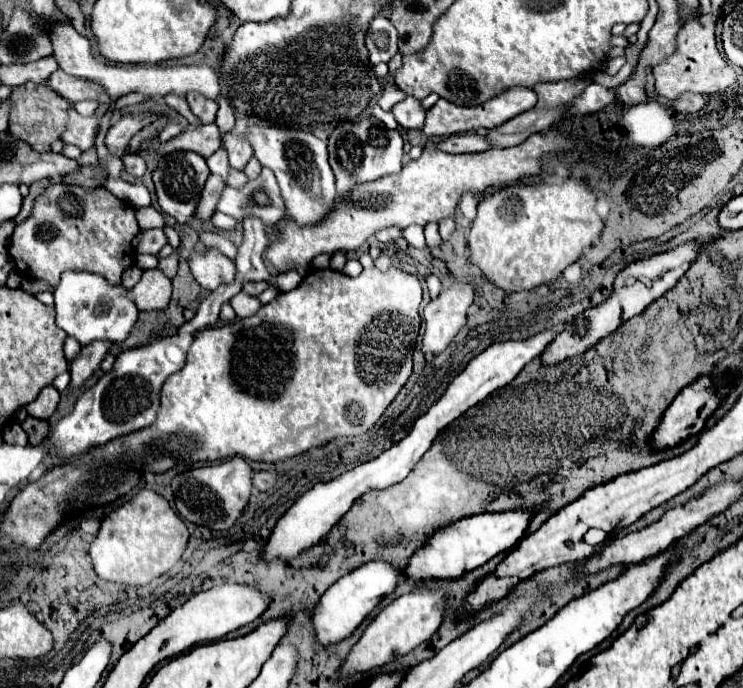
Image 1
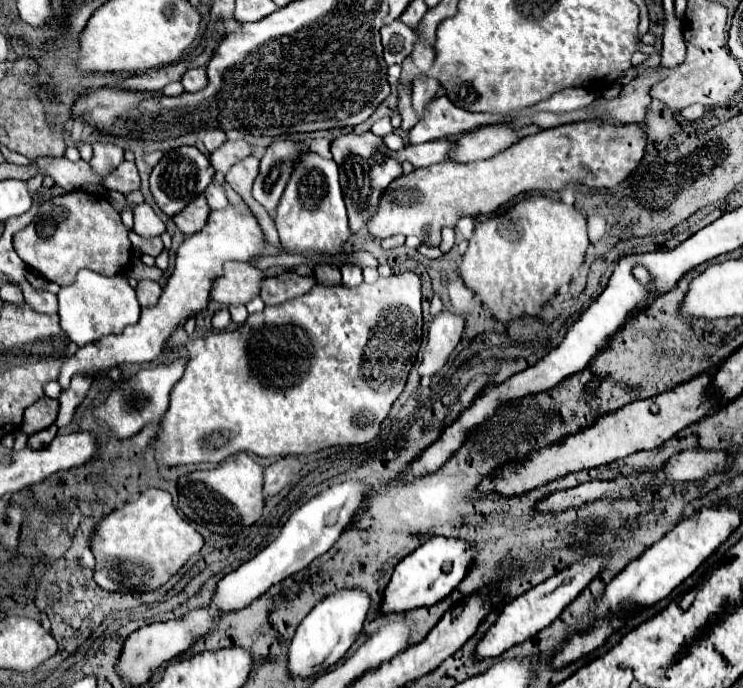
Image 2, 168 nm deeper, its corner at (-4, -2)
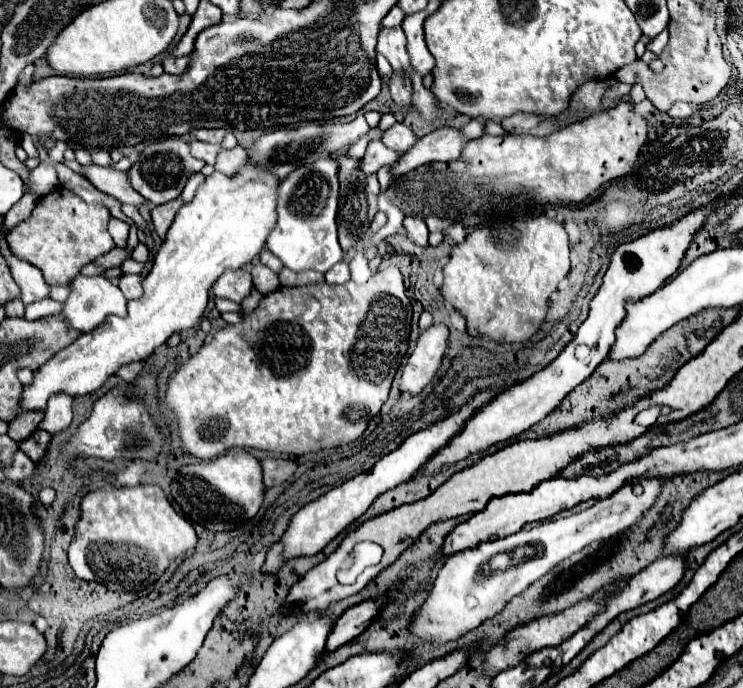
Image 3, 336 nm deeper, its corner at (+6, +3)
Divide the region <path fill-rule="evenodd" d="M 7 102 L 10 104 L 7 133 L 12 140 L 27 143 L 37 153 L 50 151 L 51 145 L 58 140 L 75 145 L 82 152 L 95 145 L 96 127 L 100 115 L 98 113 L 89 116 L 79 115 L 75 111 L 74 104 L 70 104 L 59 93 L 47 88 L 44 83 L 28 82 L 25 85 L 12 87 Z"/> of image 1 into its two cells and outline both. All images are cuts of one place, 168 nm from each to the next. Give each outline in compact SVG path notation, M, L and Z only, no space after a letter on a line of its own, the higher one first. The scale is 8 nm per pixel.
M28 82L25 85L12 87L7 102L10 104L7 133L12 140L27 143L37 153L50 151L51 145L61 140L62 132L66 130L67 112L71 104L59 93L47 88L44 83Z
M71 104L67 116L66 130L62 132L61 141L75 145L82 152L94 146L100 115L98 113L89 116L79 115L75 111L74 104Z

